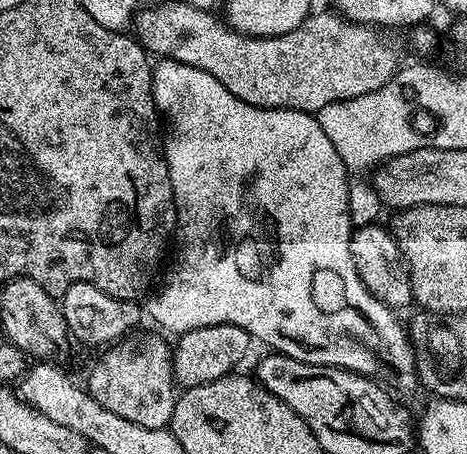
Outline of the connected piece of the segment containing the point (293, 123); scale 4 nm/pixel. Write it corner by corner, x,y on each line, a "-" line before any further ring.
165,58
159,59
153,65
152,71
152,94
154,95
154,105
158,108
159,113
170,123
170,133
164,136
164,151
166,153
166,165
168,166
168,174
172,178
172,190
174,191
174,205
178,211
178,222
176,225
176,244
178,240
178,257
174,260
174,269
170,272
170,277
166,280
166,285
155,291
149,297
150,300
150,316
163,328
161,331
174,332
173,334
181,334
183,332
191,332
197,328
204,326
218,326
220,324
232,324
240,326
255,341
258,340
262,344
267,344
267,349
275,352
281,352
288,358
296,358
300,362
312,362
313,364
323,364
324,366
332,366
333,368
343,368
349,372
359,372
362,376
369,376
371,380
377,380
379,384
385,386
391,393
396,394
397,399
407,402
414,395
420,392
420,381
418,379
418,363
414,357
414,343
410,340
410,333
404,320
401,320
399,313
395,309
389,308
384,302
380,302
380,298
376,298
368,290
368,286
364,286
364,282
360,278
360,274
356,270
356,262
352,262
352,246
350,238
352,235
352,225
350,222
350,189
352,187
351,177
348,175
344,162
340,158
340,154
336,154
336,146
332,146
332,142
328,139
328,134
324,134
324,130
320,126
317,115
309,112
297,112
291,108
257,108
248,102
244,102
240,98
236,98
236,94
232,94
228,90
224,90
224,86
220,86
220,82
216,82
216,78
212,78
212,74
204,74
204,70
196,70
196,66
184,66
184,62
176,62

